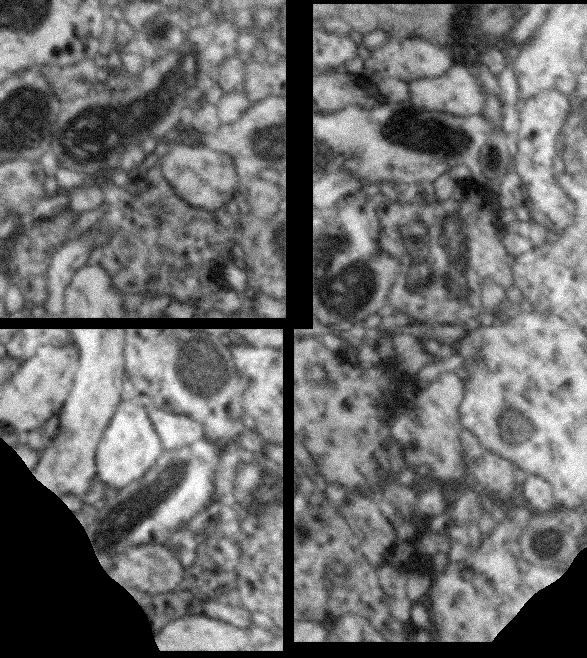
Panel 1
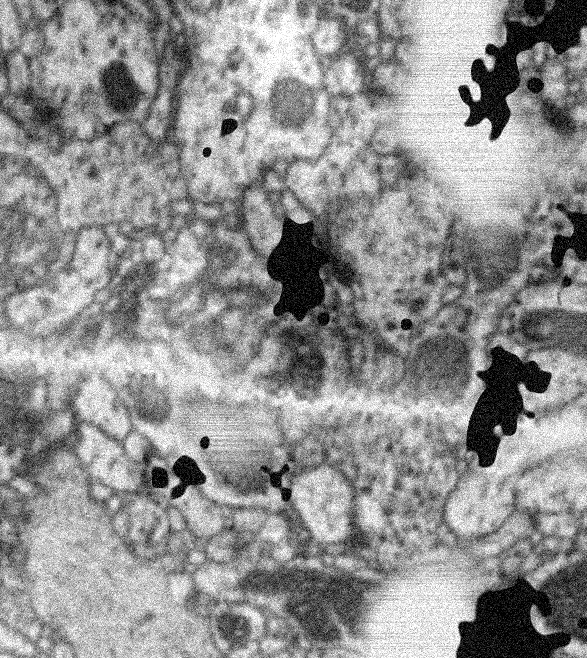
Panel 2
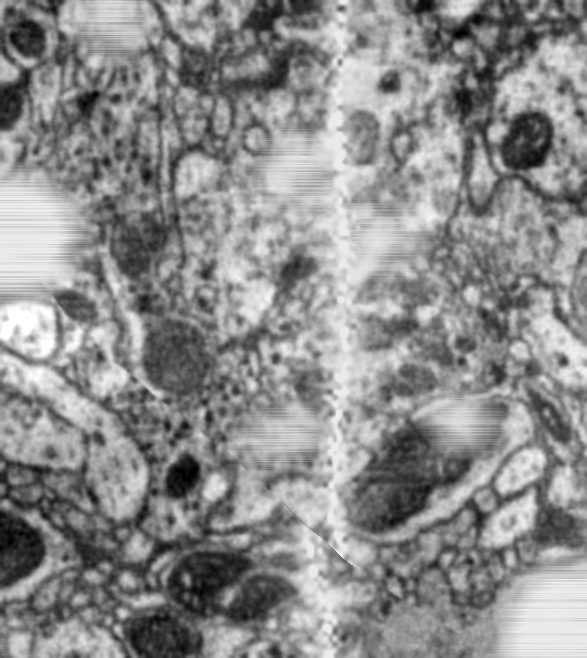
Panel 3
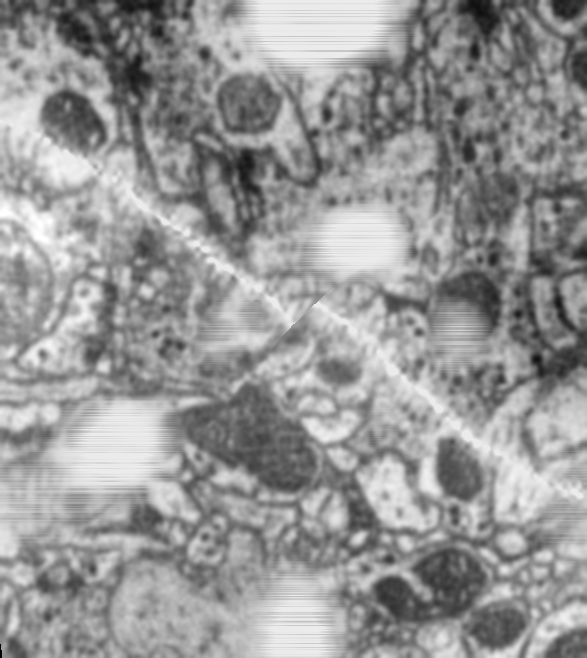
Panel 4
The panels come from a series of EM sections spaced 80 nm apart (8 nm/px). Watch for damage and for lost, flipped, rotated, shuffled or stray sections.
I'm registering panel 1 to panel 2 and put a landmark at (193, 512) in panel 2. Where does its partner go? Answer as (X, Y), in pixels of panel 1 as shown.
(275, 74)

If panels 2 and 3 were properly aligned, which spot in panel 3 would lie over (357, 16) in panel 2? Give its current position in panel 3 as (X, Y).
(301, 20)

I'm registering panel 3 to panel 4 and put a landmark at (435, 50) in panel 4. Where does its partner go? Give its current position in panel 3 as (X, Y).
(160, 76)

